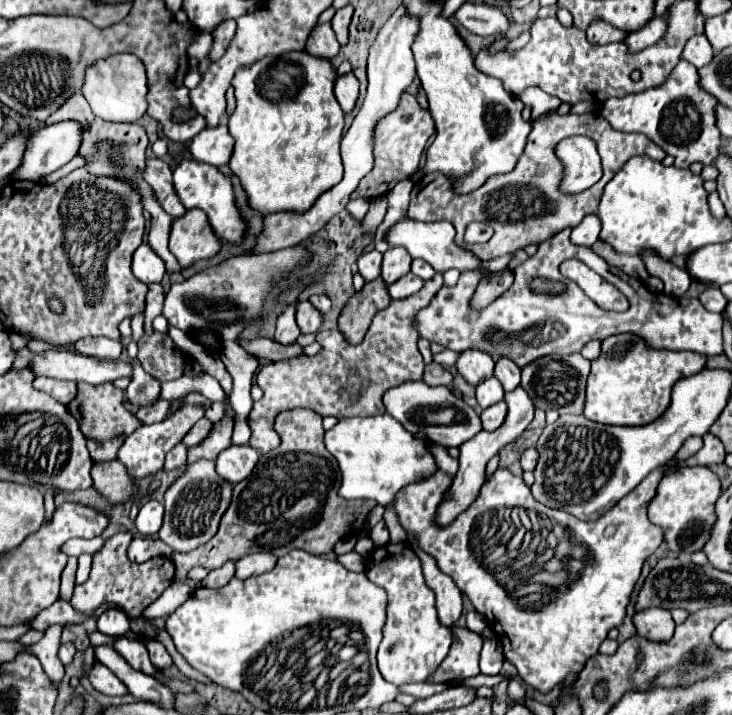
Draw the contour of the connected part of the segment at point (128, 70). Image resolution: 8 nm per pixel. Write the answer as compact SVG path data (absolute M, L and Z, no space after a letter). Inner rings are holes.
M115 54L87 66L81 90L93 114L109 122L137 122L147 112L145 96L149 88L147 88L145 66L133 54Z

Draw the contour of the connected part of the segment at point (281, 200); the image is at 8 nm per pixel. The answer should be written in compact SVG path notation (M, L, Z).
M291 50L279 56L261 58L249 66L241 66L233 76L237 108L229 118L229 132L235 138L231 170L239 176L249 204L263 214L279 210L309 210L323 194L343 176L339 142L343 132L343 110L333 94L337 70L327 58L315 58L305 50Z

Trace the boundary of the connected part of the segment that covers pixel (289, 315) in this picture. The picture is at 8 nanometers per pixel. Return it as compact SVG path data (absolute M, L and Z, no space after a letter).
M287 306L277 318L277 332L275 340L279 344L293 344L299 338L299 326L295 322L295 306Z

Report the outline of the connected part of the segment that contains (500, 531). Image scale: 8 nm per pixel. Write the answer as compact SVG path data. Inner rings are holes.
M701 436L685 440L673 460L655 468L633 492L595 522L583 522L563 510L535 502L523 478L513 476L507 468L497 468L483 482L475 502L447 526L435 522L437 508L447 500L447 490L453 484L453 476L443 470L401 488L393 508L403 528L417 538L419 546L437 560L441 572L451 576L461 592L469 596L475 610L485 616L489 628L503 644L505 658L519 670L525 684L539 692L549 692L555 684L561 684L571 670L581 670L585 662L597 654L607 632L623 622L641 568L647 556L663 542L661 528L647 520L647 506L655 498L657 486L667 470L697 454L702 446ZM515 508L533 510L567 528L571 538L589 550L589 560L583 570L575 570L573 574L573 570L561 566L557 574L551 574L547 568L541 568L537 574L537 568L529 570L531 564L521 566L521 550L517 544L511 544L515 532L511 514Z

